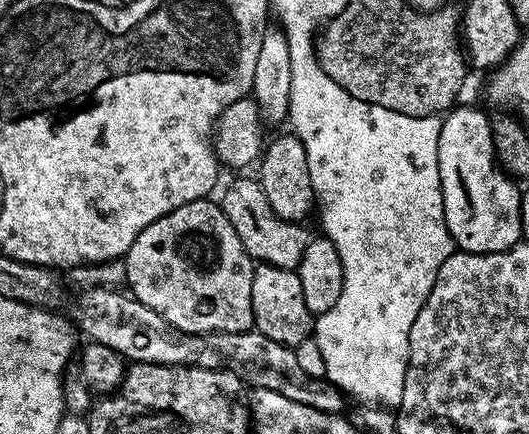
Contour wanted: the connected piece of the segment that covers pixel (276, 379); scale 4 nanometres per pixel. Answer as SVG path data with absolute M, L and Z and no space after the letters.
M93 284L85 289L89 290L82 292L81 299L77 302L77 311L71 314L72 321L84 335L88 335L88 339L111 348L130 363L230 370L250 387L279 392L279 396L307 404L307 408L328 414L341 414L344 411L346 395L341 393L334 382L311 376L299 364L293 347L267 340L267 336L263 336L256 328L243 332L188 334L163 320L159 312L147 308L147 304L143 304L138 298L125 292L120 294L117 288Z

